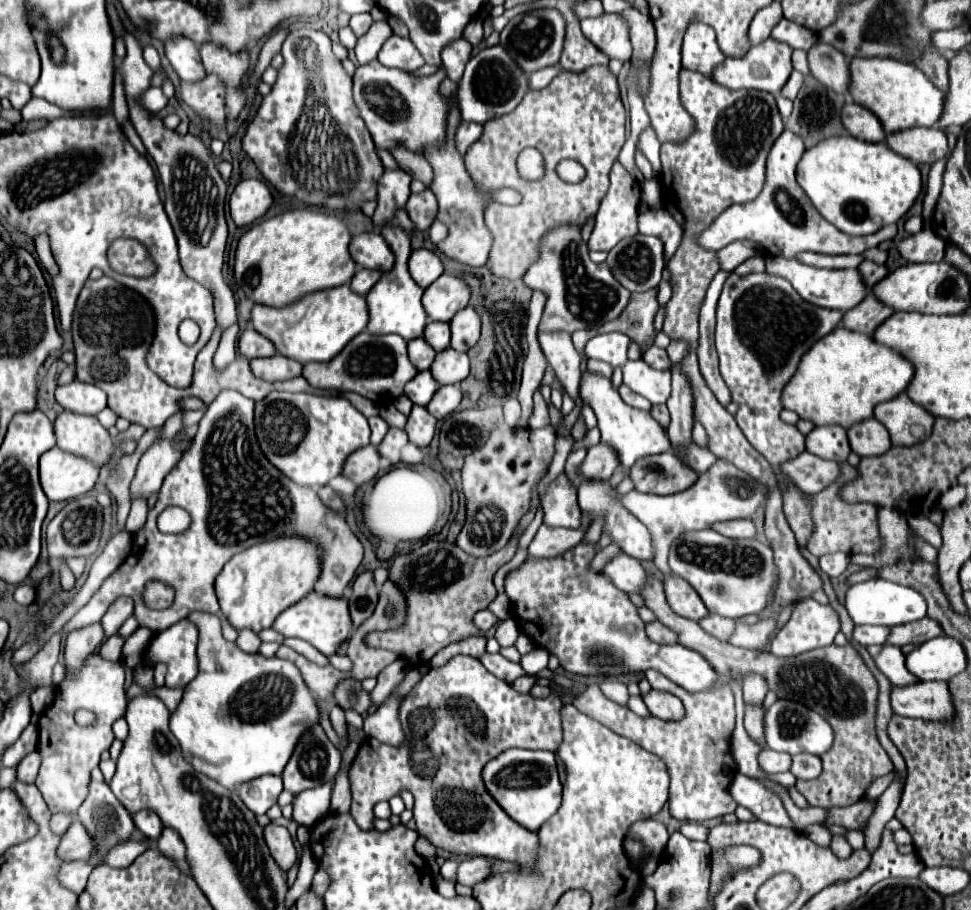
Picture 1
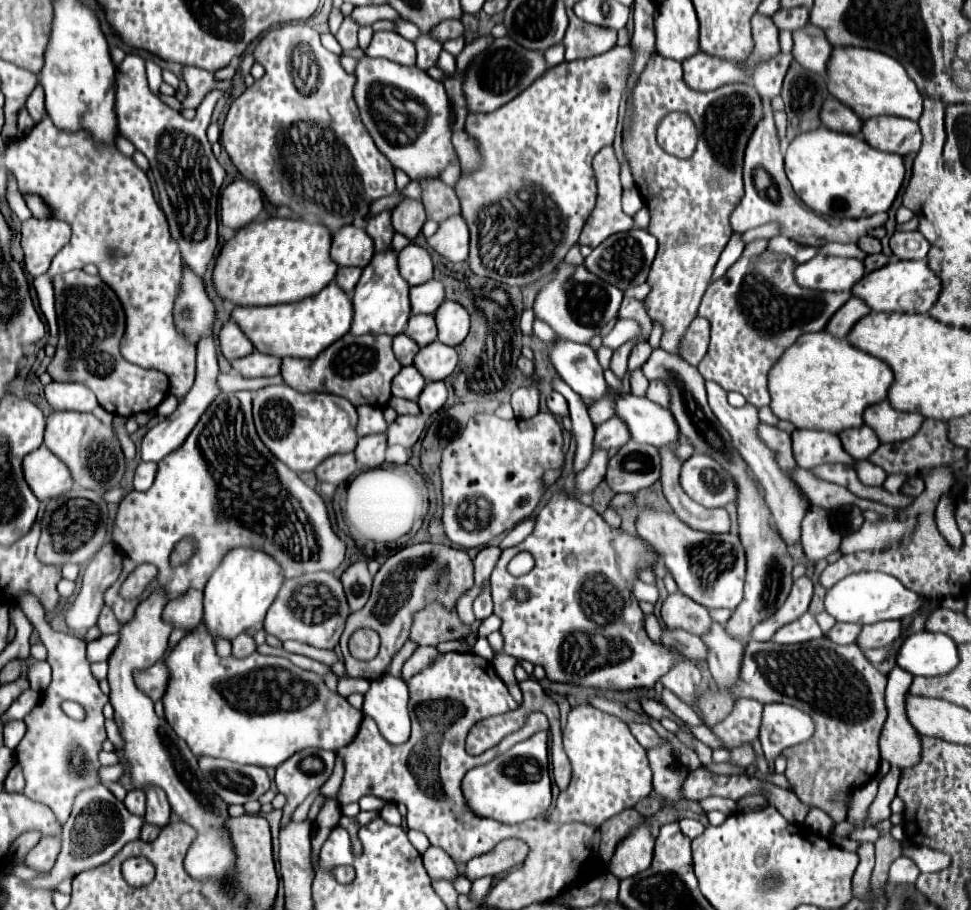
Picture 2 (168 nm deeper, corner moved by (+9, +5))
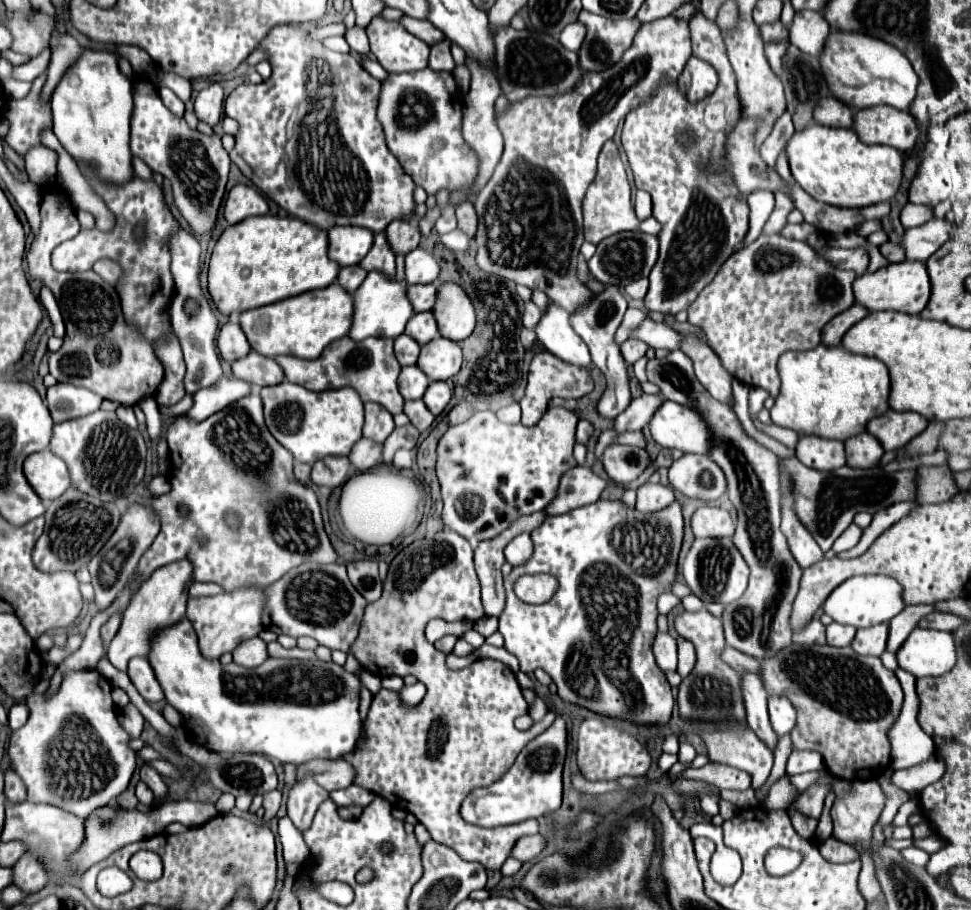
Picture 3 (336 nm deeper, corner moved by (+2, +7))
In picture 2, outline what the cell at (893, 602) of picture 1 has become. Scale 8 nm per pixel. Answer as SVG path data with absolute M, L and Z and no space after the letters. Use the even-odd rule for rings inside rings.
M863 571L863 573L853 573L835 583L825 595L825 611L835 617L835 621L843 623L877 623L885 619L903 619L917 609L921 609L923 597L909 591L899 579L887 575L887 573L875 573L875 571Z

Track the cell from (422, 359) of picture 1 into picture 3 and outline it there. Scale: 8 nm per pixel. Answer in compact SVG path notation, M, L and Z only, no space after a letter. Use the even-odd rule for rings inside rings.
M400 335L394 339L394 353L400 365L416 365L420 355L420 345L412 337Z

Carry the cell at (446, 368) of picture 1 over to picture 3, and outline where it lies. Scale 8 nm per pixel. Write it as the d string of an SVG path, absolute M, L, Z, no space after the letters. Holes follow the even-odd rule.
M436 337L434 341L422 347L420 359L416 363L432 381L446 381L460 371L462 365L462 349L458 343Z

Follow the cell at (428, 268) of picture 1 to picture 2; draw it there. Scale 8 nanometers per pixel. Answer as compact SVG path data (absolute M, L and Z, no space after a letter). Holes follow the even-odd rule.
M407 245L399 257L399 273L409 285L427 283L433 277L433 261L429 253L419 245Z

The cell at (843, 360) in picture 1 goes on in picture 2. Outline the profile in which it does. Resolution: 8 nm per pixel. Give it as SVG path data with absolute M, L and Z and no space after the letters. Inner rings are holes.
M827 331L819 333L805 333L801 335L771 367L769 371L769 393L771 393L771 411L777 419L791 421L797 429L819 429L831 431L839 435L847 427L861 427L863 425L863 411L869 405L875 405L887 399L889 385L893 381L893 371L881 359L859 351L847 339L837 339Z

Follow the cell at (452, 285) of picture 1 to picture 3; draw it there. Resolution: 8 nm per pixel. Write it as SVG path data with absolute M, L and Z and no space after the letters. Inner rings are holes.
M434 283L428 285L410 285L410 303L414 305L414 311L432 311L438 297L438 287Z

